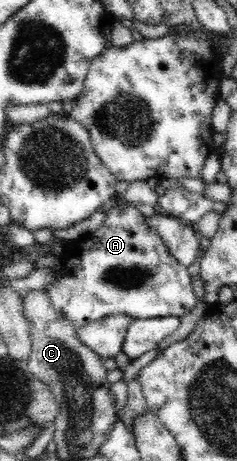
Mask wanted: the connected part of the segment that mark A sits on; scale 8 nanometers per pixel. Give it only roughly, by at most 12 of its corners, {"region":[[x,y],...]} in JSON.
{"region":[[133,204],[64,245],[45,287],[80,328],[201,298]]}

